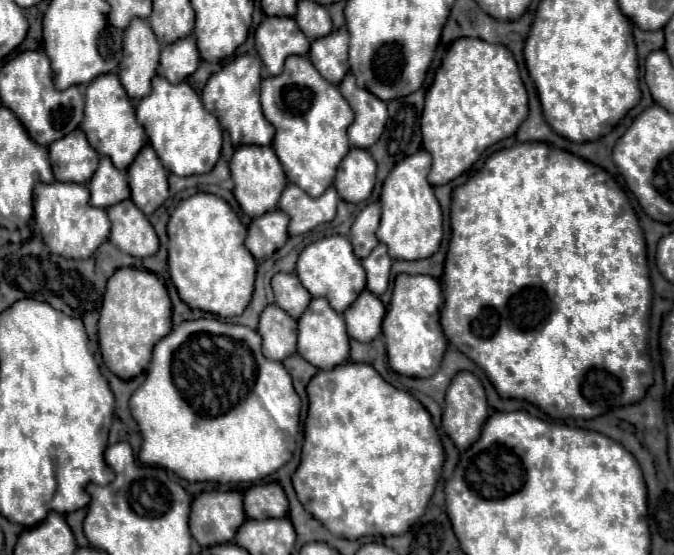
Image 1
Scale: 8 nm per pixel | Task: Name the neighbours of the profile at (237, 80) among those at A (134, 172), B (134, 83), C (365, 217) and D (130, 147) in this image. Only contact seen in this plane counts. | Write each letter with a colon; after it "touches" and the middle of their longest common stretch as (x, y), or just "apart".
A: apart
B: apart
C: apart
D: apart

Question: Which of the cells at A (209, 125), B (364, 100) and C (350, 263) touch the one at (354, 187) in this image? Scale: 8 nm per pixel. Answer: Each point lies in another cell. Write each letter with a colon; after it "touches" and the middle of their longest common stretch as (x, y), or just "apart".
A: apart
B: touches (359, 147)
C: apart

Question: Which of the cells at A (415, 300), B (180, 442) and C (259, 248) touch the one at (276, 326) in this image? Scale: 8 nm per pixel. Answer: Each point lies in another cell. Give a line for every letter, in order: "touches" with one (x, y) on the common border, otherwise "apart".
A: apart
B: touches (261, 349)
C: apart

